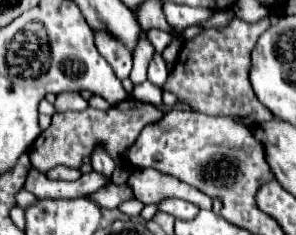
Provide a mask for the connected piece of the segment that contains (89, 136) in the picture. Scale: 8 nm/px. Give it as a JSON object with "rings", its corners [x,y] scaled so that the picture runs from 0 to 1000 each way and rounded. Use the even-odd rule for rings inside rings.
{"rings":[[[459,417],[399,434],[358,477],[318,468],[318,460],[291,460],[277,477],[196,477],[196,485],[176,494],[169,545],[149,553],[115,596],[95,655],[101,655],[108,706],[128,732],[162,732],[196,698],[230,706],[230,715],[270,715],[277,681],[291,664],[311,664],[311,647],[324,630],[351,630],[392,689],[378,774],[385,783],[419,783],[419,774],[432,774],[439,732],[446,732],[446,715],[426,698],[426,638],[453,613],[453,596],[466,587],[466,570],[480,562],[486,536],[547,511],[547,494],[554,494],[554,477],[541,460],[527,460],[520,443],[473,434]]]}

